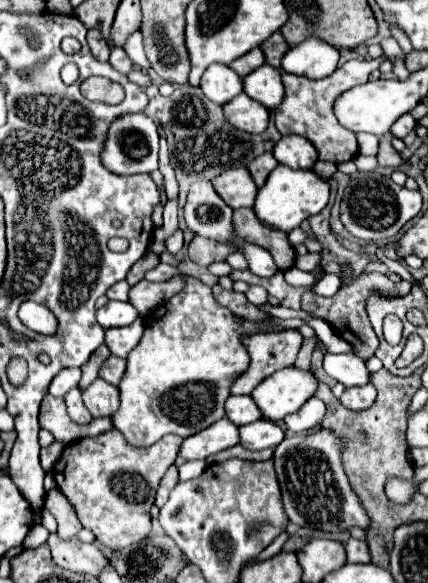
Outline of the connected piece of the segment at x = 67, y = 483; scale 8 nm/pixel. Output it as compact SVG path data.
M112 428L96 438L82 438L82 440L70 442L62 450L62 456L58 458L58 462L54 464L52 474L54 474L54 480L56 480L58 488L62 490L62 494L70 500L70 504L78 512L82 526L90 528L96 534L96 540L100 540L104 546L108 546L112 550L126 550L126 548L142 542L150 534L150 528L152 528L150 508L154 506L156 490L158 490L162 476L176 460L180 442L182 442L180 436L168 434L148 448L136 448L136 446L126 444L124 436Z

